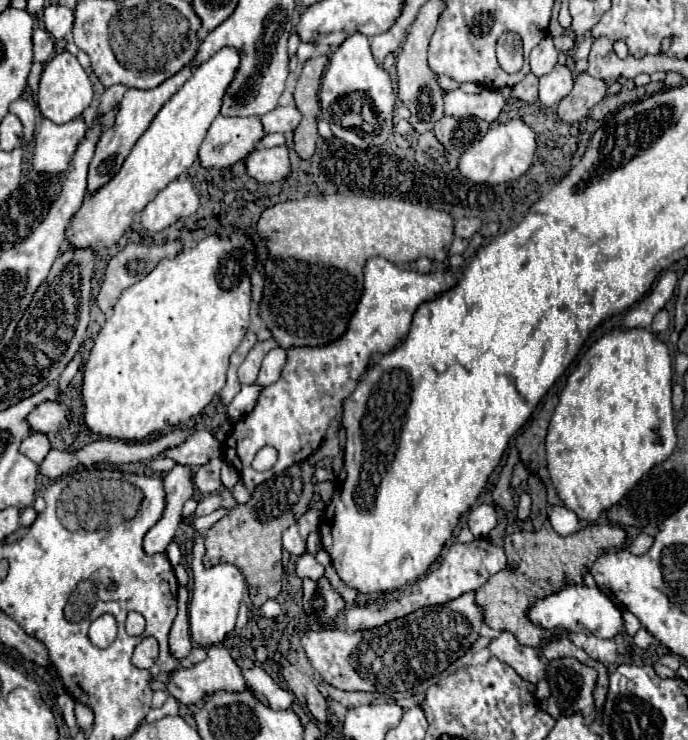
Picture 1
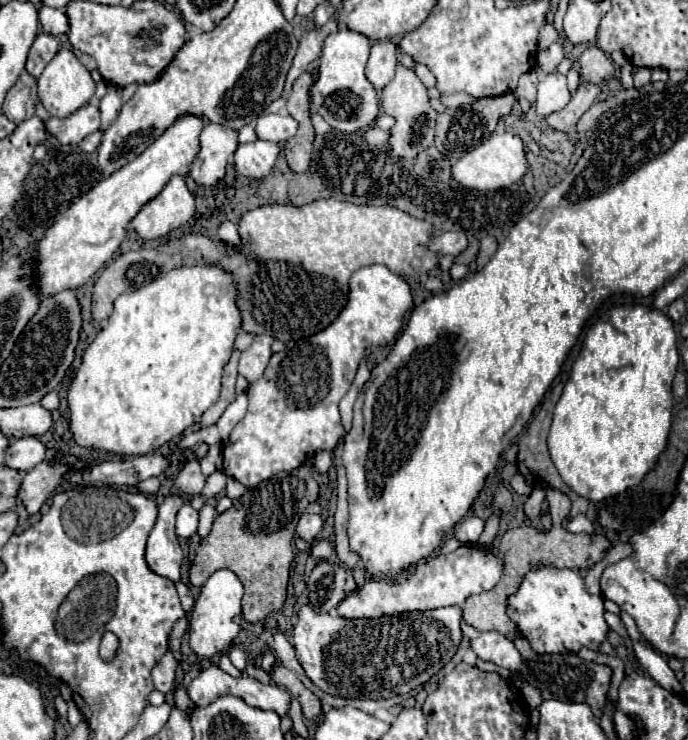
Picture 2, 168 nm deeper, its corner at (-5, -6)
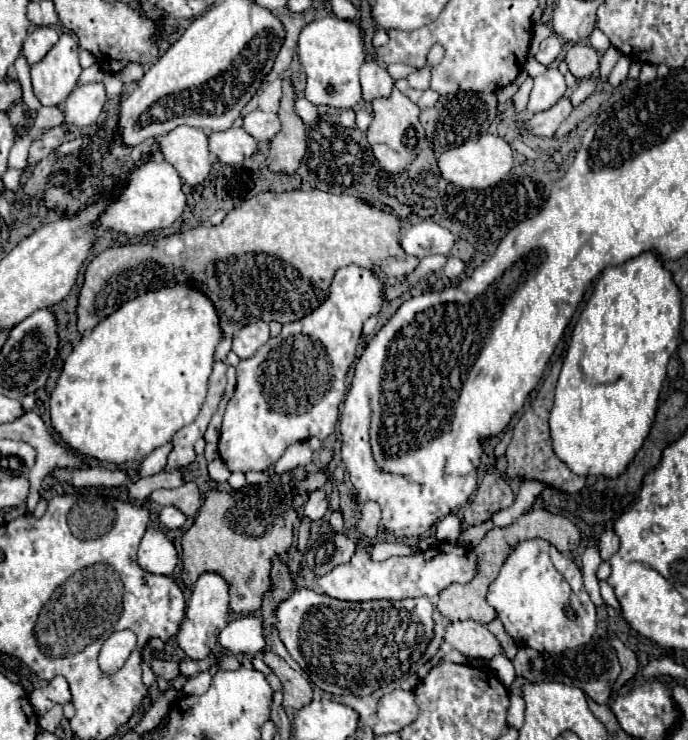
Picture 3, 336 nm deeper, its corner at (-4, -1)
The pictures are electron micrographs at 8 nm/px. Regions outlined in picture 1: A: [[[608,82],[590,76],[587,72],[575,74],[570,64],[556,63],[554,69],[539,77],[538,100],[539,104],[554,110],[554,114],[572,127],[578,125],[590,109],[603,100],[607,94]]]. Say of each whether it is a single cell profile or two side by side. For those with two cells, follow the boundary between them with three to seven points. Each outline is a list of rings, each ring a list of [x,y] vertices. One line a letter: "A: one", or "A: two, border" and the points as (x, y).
A: two, border (575, 74), (570, 91), (553, 108)

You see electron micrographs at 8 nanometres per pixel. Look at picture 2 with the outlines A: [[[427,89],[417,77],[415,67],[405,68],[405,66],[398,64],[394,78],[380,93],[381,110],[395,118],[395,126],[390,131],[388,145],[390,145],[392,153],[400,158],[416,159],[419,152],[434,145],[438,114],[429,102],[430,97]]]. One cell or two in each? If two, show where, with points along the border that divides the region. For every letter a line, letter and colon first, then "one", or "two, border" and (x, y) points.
A: one

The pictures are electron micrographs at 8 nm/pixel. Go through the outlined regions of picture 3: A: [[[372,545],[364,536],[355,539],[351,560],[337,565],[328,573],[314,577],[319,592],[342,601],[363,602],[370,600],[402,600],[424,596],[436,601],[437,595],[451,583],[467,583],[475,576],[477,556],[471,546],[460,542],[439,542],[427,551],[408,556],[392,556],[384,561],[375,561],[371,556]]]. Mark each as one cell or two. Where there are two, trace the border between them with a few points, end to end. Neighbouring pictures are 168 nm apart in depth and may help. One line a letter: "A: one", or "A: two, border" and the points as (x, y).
A: one

